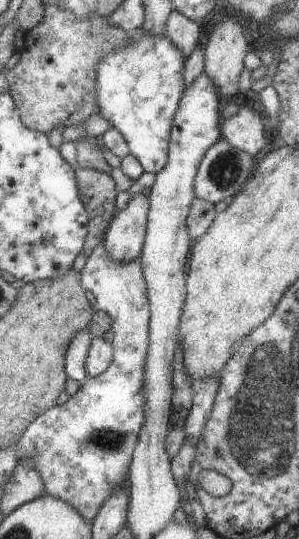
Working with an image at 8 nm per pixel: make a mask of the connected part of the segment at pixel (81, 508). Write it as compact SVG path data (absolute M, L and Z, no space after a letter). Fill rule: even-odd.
M104 243L94 246L91 254L85 259L82 268L81 284L92 298L96 311L105 311L111 317L111 331L113 332L113 360L107 371L84 382L81 388L63 405L57 405L41 415L19 441L19 464L27 458L33 458L33 464L47 484L46 493L61 498L61 502L68 504L79 516L87 520L95 520L103 502L111 496L111 490L125 487L129 480L129 466L133 451L137 446L139 430L143 426L143 406L145 396L143 392L143 378L145 378L145 360L149 348L149 319L150 304L147 298L145 277L141 272L141 259L131 260L119 264L109 256Z

